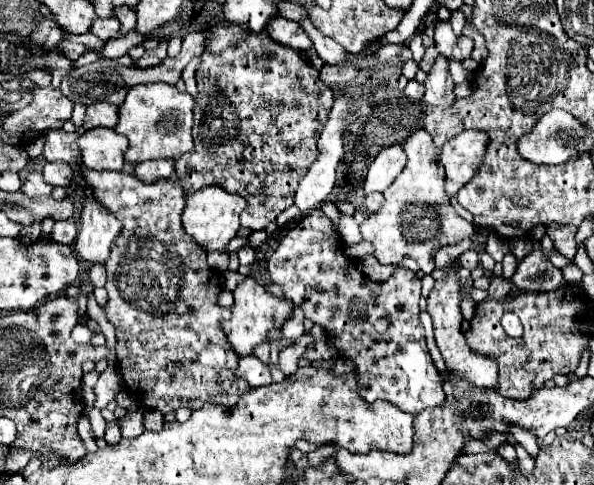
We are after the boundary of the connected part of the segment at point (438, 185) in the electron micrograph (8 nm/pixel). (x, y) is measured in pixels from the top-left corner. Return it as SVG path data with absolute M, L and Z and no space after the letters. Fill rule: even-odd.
M419 128L410 135L404 143L404 153L408 157L406 169L400 173L400 177L382 193L384 201L380 209L372 215L368 215L360 223L360 231L364 235L364 241L372 243L374 255L382 265L390 265L400 261L408 251L408 235L434 235L434 241L428 243L414 243L414 247L442 247L448 243L458 243L466 237L474 235L474 225L470 225L466 219L462 219L454 207L450 207L450 201L444 191L444 169L438 163L436 155L438 149L434 147L430 135Z

